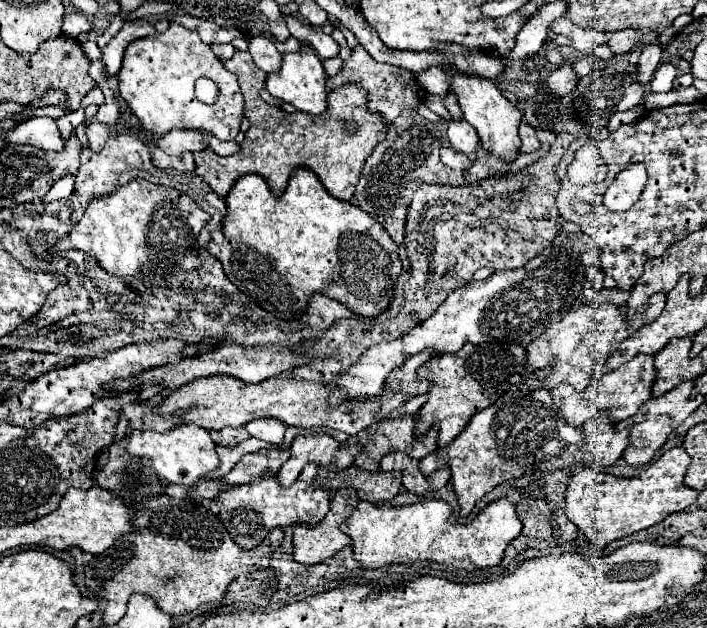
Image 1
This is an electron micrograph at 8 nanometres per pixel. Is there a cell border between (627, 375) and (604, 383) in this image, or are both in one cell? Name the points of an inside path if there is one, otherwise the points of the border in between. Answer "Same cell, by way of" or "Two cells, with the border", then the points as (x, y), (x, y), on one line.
Same cell, by way of (616, 378)

